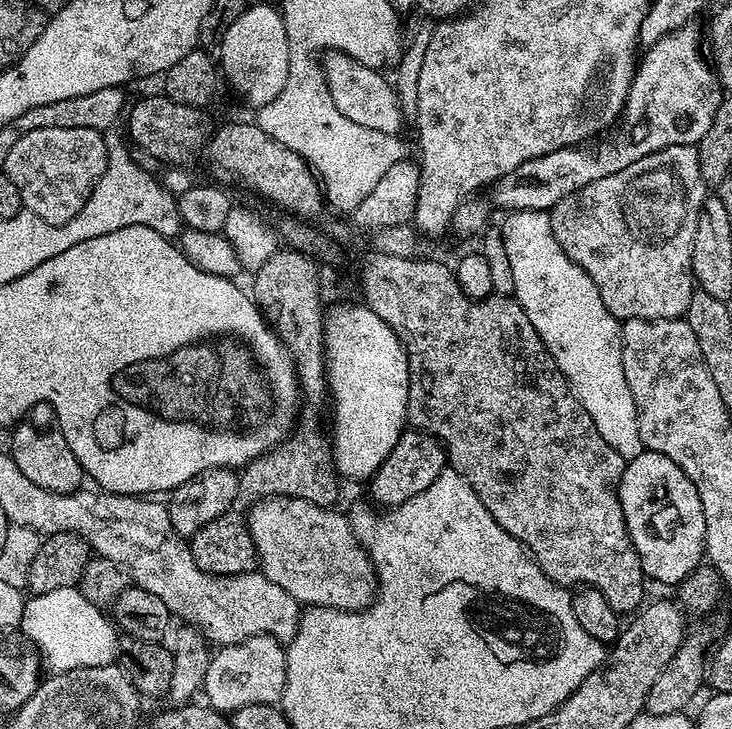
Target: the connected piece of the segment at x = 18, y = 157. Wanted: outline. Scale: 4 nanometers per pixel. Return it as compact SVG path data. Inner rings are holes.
M31 128L6 154L2 171L18 186L24 208L51 224L70 222L108 165L104 132L85 128Z

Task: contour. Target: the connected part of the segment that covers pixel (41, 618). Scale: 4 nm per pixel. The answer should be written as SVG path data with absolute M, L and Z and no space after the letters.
M51 592L41 596L29 595L24 601L22 618L18 628L25 641L31 644L38 653L41 661L46 662L47 667L49 664L53 673L69 672L75 668L89 668L90 666L106 666L113 663L117 659L116 641L118 639L118 632L113 621L107 615L104 617L104 614L60 616L60 599L62 599L61 593Z

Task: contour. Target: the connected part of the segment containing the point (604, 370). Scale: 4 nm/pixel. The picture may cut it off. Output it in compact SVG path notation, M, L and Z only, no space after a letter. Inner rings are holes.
M522 210L509 212L503 217L504 225L498 228L506 246L506 258L510 258L510 274L514 274L512 291L514 298L522 306L526 318L530 318L530 326L542 338L546 350L554 358L558 370L568 379L572 392L582 402L586 414L594 418L594 426L598 426L598 434L606 438L607 444L614 446L618 454L627 462L645 451L638 426L638 410L634 406L634 394L630 394L630 386L626 386L626 374L622 370L622 338L620 337L621 321L616 319L610 310L606 310L606 302L602 302L602 294L598 294L598 286L558 246L558 238L554 238L554 230L550 226L548 212L538 210Z

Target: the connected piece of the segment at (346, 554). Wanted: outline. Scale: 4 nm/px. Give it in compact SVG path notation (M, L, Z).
M268 496L264 500L257 500L248 510L247 517L250 538L256 547L256 559L258 561L259 571L263 572L266 578L270 578L270 582L274 582L274 586L282 586L282 590L286 590L286 594L290 594L290 598L294 598L301 606L337 608L343 612L361 612L362 609L367 608L376 598L376 567L373 566L371 556L361 546L359 538L354 534L351 519L345 513L343 516L342 513L336 511L337 509L335 507L319 508L314 502L310 502L306 498Z

